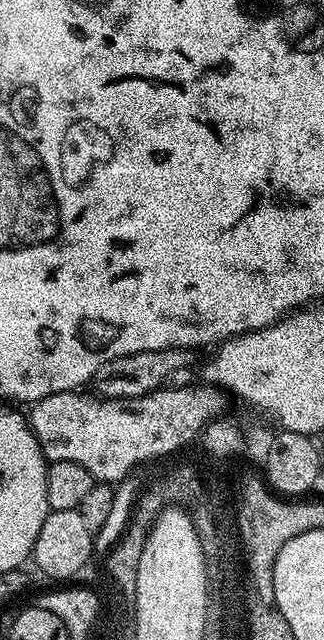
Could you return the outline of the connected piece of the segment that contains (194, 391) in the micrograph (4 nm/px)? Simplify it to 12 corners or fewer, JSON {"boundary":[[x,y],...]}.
{"boundary":[[208,384],[32,402],[46,462],[101,483],[176,454],[225,407]]}

